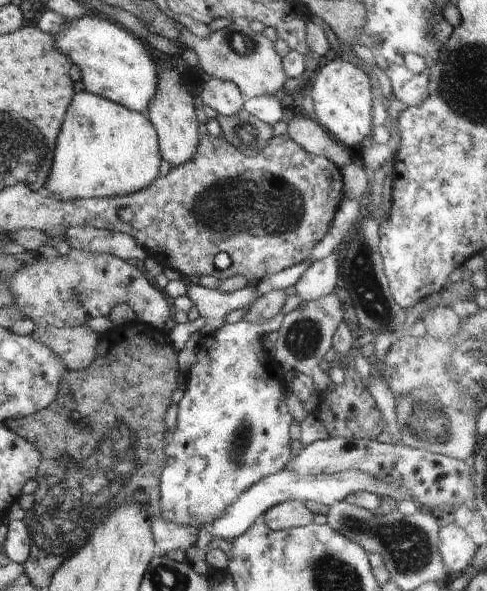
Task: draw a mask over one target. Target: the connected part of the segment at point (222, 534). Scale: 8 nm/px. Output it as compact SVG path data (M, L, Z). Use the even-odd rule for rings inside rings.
M283 468L275 475L263 477L259 483L251 485L247 491L244 491L235 499L225 515L217 518L212 524L208 525L210 533L219 539L227 541L234 540L237 536L243 535L255 523L255 520L263 515L270 507L283 503L287 500L312 501L315 503L333 505L336 501L345 500L353 493L372 493L380 498L391 497L397 503L403 499L413 501L413 497L409 497L403 489L397 489L395 485L389 485L387 481L379 481L377 477L371 477L369 473L363 471L343 471L335 472L334 474L319 474L319 475L297 475L291 469Z

